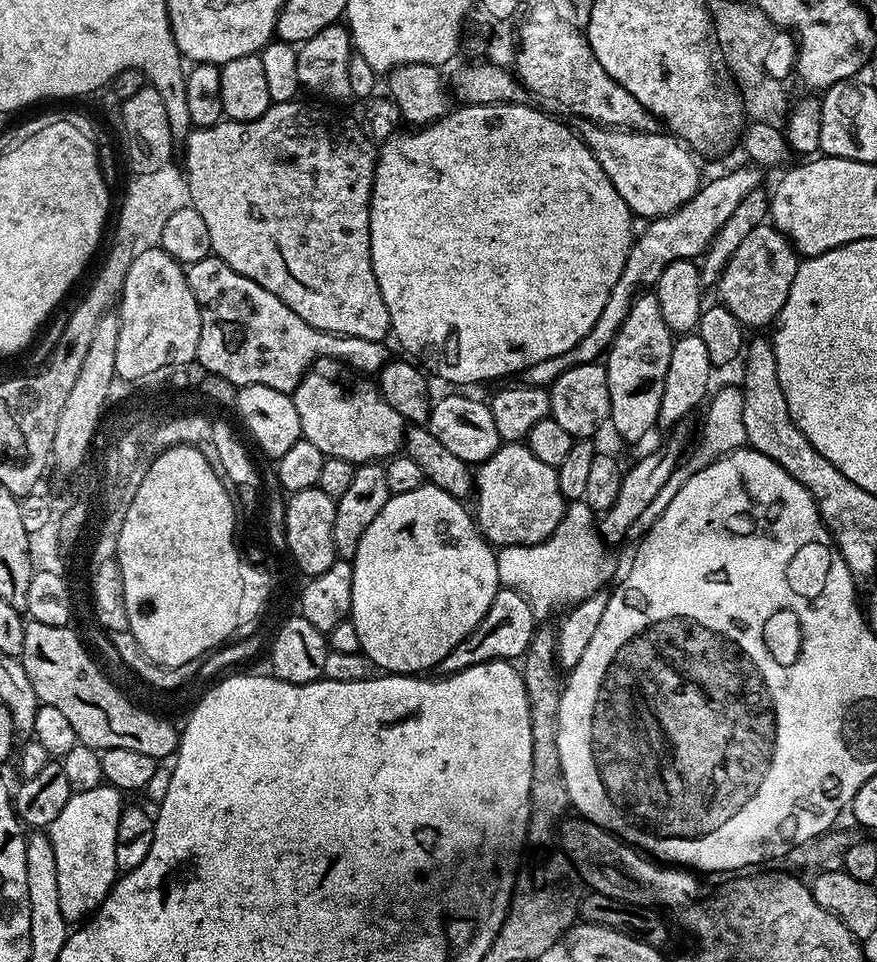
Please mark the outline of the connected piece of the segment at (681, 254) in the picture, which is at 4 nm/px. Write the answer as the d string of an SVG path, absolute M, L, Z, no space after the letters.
M756 166L736 168L717 180L701 183L700 189L694 194L690 202L683 204L665 216L657 216L645 228L645 232L637 235L632 241L632 248L626 258L626 266L614 282L614 290L610 290L610 298L606 298L606 306L602 306L602 314L586 338L568 352L554 358L546 358L546 362L538 362L538 366L530 366L522 373L523 379L535 388L548 388L568 368L576 364L597 363L612 346L612 340L618 334L626 314L630 314L633 304L645 290L651 289L662 278L662 270L670 266L670 262L679 260L696 260L703 257L710 246L714 234L722 230L726 218L734 214L738 202L750 194L750 190L761 187L761 169Z

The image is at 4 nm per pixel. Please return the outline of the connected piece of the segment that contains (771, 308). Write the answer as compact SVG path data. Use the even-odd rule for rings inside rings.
M768 222L754 226L722 270L718 281L719 303L745 329L760 330L763 324L771 325L786 302L786 294L790 294L790 286L794 286L797 263L796 249L777 228Z

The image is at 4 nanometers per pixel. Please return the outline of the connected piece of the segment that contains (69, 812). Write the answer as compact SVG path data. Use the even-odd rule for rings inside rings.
M111 786L73 792L62 808L62 814L58 814L46 829L48 841L54 846L54 862L58 866L58 902L66 921L80 922L91 917L118 879L115 846L119 818L126 809L124 800L121 792Z

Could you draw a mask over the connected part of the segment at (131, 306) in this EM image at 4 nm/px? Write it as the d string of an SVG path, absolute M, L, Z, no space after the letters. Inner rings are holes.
M163 248L148 249L134 258L124 275L118 315L116 375L121 381L141 382L155 369L186 366L195 361L198 338L202 334L200 307L194 298L194 290L190 290L185 265L170 258Z

